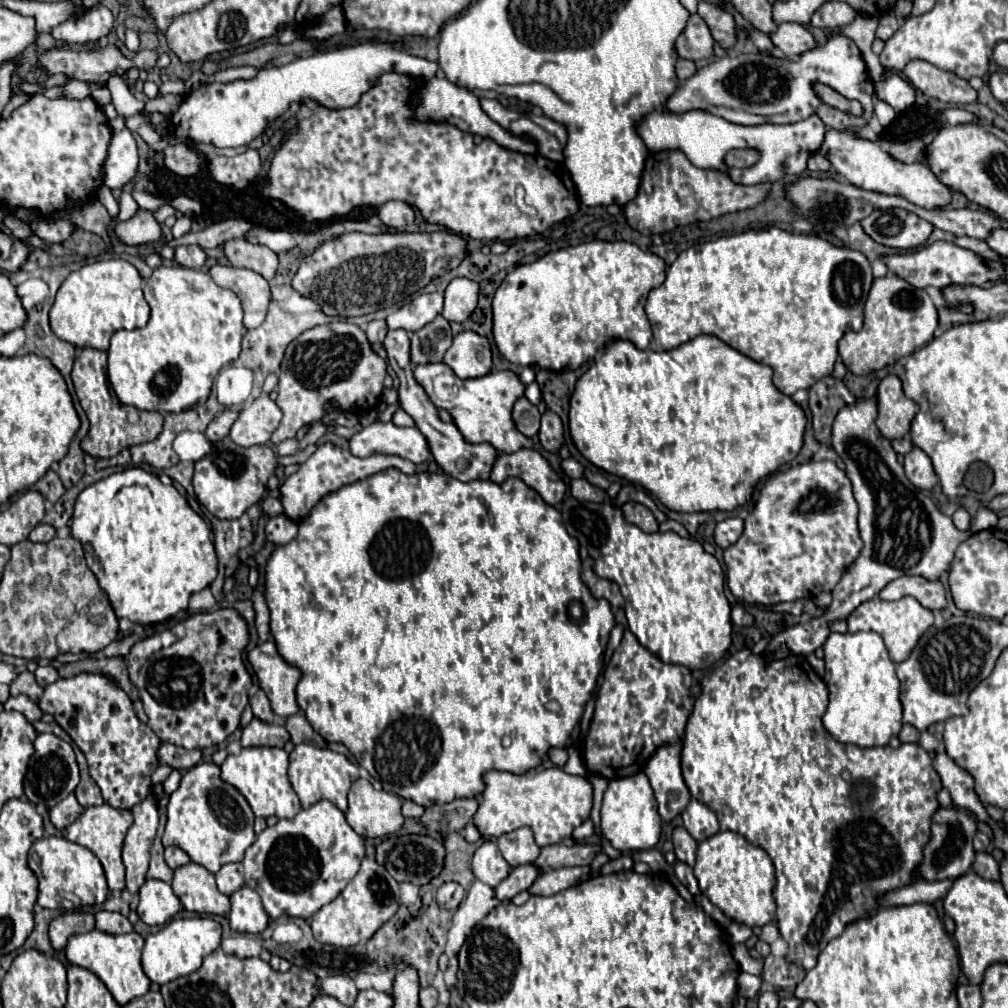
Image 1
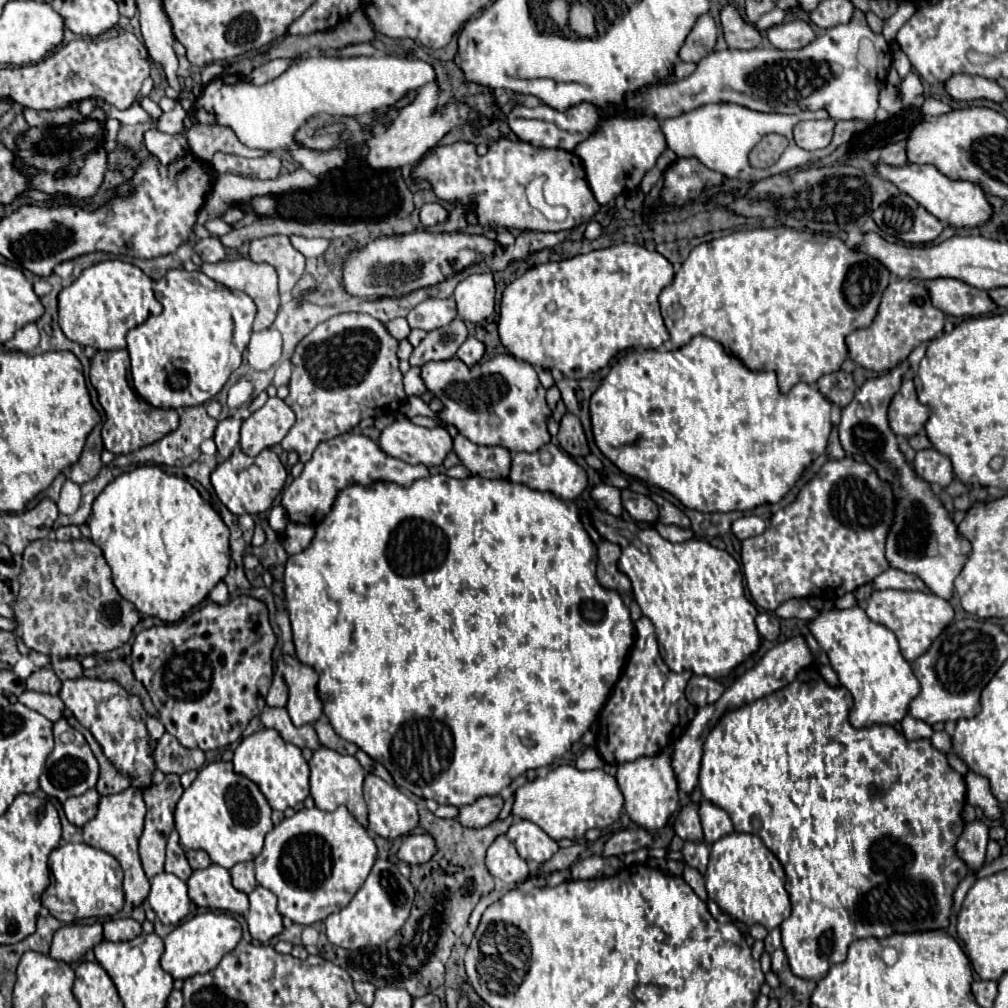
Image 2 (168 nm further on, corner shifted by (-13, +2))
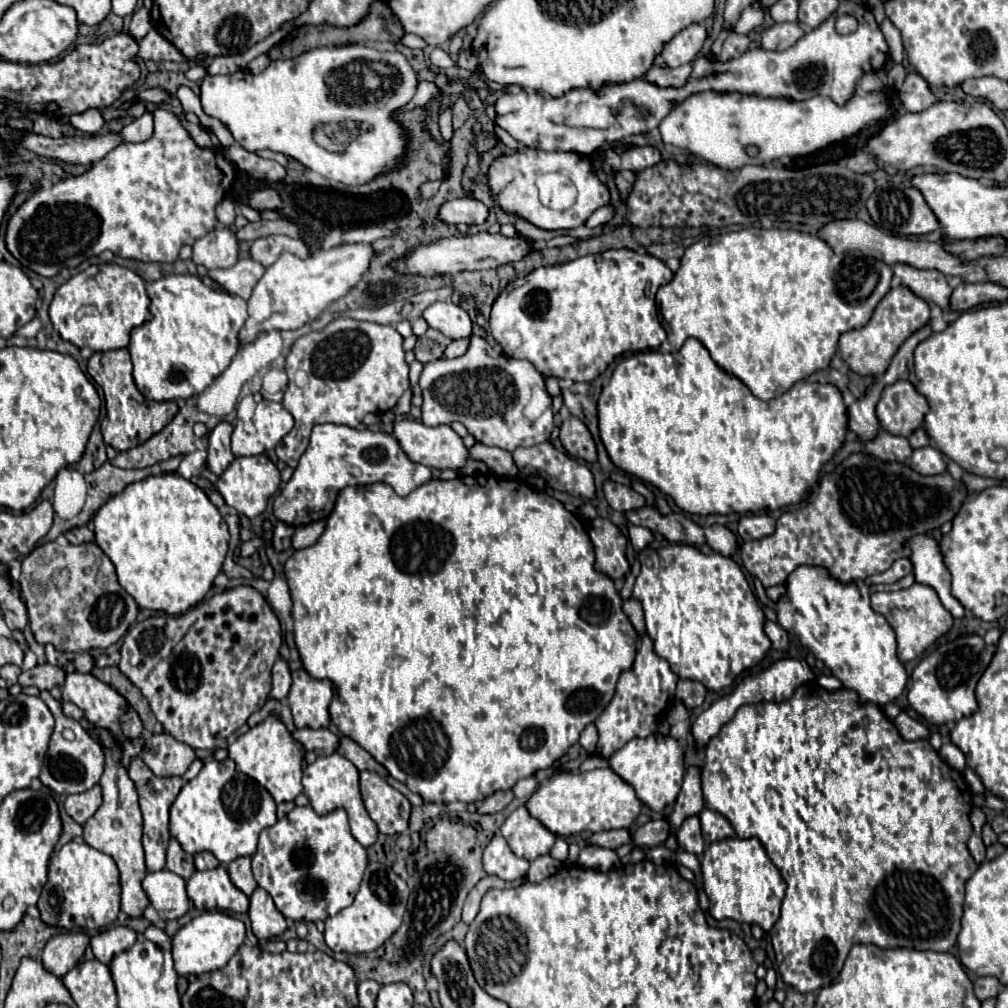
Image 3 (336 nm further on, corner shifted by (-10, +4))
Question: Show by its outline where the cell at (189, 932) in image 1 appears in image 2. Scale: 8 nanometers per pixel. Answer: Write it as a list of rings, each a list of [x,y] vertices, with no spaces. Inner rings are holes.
[[[204,912],[190,920],[184,920],[174,932],[170,932],[164,940],[164,954],[160,958],[162,968],[176,980],[186,980],[194,974],[204,974],[214,970],[224,954],[232,952],[242,938],[240,924],[230,914],[216,914]]]

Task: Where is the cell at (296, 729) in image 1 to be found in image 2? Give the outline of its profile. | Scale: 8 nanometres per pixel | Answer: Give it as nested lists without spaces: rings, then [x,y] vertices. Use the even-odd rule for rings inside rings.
[[[322,716],[322,718],[314,724],[314,728],[316,728],[318,738],[320,738],[320,742],[322,742],[324,748],[336,750],[336,752],[340,752],[340,754],[350,754],[350,756],[354,756],[354,754],[358,752],[358,746],[356,746],[356,744],[346,742],[344,738],[340,738],[340,736],[334,732],[334,728],[330,726],[330,722],[328,722],[326,716]]]

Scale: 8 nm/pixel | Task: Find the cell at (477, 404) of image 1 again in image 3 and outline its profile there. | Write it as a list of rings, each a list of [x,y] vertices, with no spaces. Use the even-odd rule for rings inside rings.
[[[473,336],[471,348],[465,356],[461,358],[439,358],[435,362],[427,362],[421,372],[419,386],[423,390],[423,422],[427,426],[439,426],[439,424],[449,424],[449,422],[461,422],[467,432],[481,444],[485,446],[497,446],[503,450],[513,452],[519,446],[535,446],[545,440],[549,440],[551,430],[553,430],[553,410],[547,408],[537,420],[529,420],[523,414],[523,408],[527,406],[533,386],[537,386],[537,370],[531,362],[527,360],[515,360],[509,356],[499,354],[493,346],[489,346],[483,338]]]

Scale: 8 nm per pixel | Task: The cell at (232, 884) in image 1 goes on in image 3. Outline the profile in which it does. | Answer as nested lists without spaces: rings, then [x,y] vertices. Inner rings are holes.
[[[243,856],[243,858],[237,858],[233,860],[229,866],[227,866],[227,872],[231,876],[231,882],[247,896],[251,896],[251,892],[257,888],[257,882],[253,878],[253,872],[251,872],[251,858],[249,856]]]

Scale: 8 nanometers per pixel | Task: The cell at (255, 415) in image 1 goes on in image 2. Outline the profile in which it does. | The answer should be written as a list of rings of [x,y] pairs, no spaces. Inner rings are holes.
[[[280,398],[268,402],[242,422],[240,448],[248,456],[256,456],[274,444],[280,444],[288,430],[294,426],[294,412]]]

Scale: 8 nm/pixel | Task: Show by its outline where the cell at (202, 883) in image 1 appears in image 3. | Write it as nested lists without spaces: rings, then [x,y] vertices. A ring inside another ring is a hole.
[[[223,866],[195,872],[187,880],[187,894],[193,900],[195,908],[201,912],[205,910],[247,912],[249,908],[249,898],[239,888],[233,886]]]

